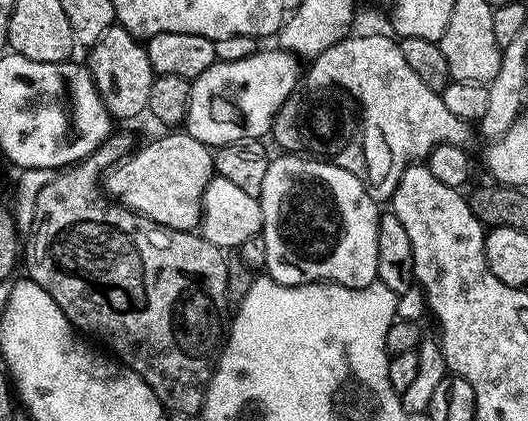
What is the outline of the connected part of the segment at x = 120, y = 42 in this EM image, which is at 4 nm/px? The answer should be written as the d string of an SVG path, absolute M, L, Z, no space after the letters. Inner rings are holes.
M116 25L110 27L101 37L101 41L90 48L89 55L89 70L95 88L112 120L135 119L139 114L144 114L147 111L149 89L153 89L156 77L154 69L149 65L146 46L133 38L124 27Z

